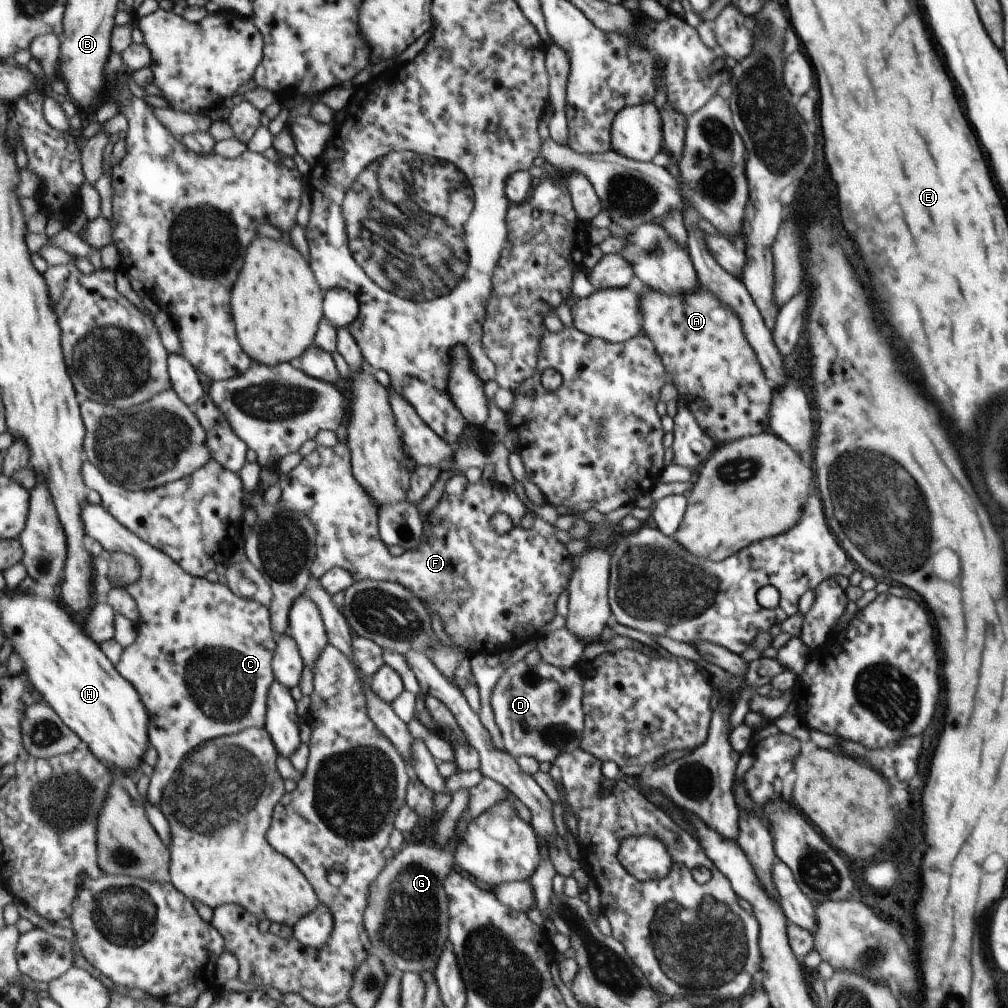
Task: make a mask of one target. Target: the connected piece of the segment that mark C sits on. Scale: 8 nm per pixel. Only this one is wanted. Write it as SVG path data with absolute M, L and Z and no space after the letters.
M87 500L85 508L82 510L83 524L86 526L87 534L90 540L96 540L103 546L105 550L115 552L117 550L128 552L137 558L142 568L142 575L137 582L127 585L127 590L134 596L134 599L138 602L141 618L137 622L137 634L132 639L131 644L128 647L124 647L124 651L121 660L116 664L118 671L129 682L135 685L135 688L139 691L142 701L147 707L150 714L150 744L159 751L158 763L153 767L154 772L150 779L148 800L159 807L164 799L164 790L178 776L178 770L182 769L183 761L185 761L192 752L197 748L200 748L209 741L215 741L219 738L225 738L232 734L240 733L248 728L266 728L266 720L268 717L269 709L269 694L270 690L276 680L274 667L272 662L274 661L275 651L278 648L277 636L274 633L272 627L272 618L270 613L270 607L266 608L263 604L240 597L234 593L234 590L223 582L209 582L205 577L196 577L189 574L175 559L172 559L163 550L154 547L151 543L145 542L142 538L139 538L134 532L131 532L119 519L116 519L110 511L108 511L102 504L94 505Z

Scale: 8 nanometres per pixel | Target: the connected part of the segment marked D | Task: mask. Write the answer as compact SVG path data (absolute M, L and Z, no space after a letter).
M522 660L509 666L493 686L490 695L494 722L500 730L506 753L514 759L524 756L534 758L538 763L551 764L563 751L579 748L584 725L581 697L582 678L574 667L556 667L543 661L537 665L526 666Z

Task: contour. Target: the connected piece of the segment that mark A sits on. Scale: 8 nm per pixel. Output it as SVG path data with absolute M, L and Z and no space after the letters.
M701 284L697 292L690 295L664 295L650 290L639 294L639 302L642 334L654 343L654 349L667 369L668 380L670 376L673 378L678 392L677 399L685 401L698 427L711 440L716 438L718 444L767 432L773 387L769 384L754 349L747 342L735 310L716 299Z

